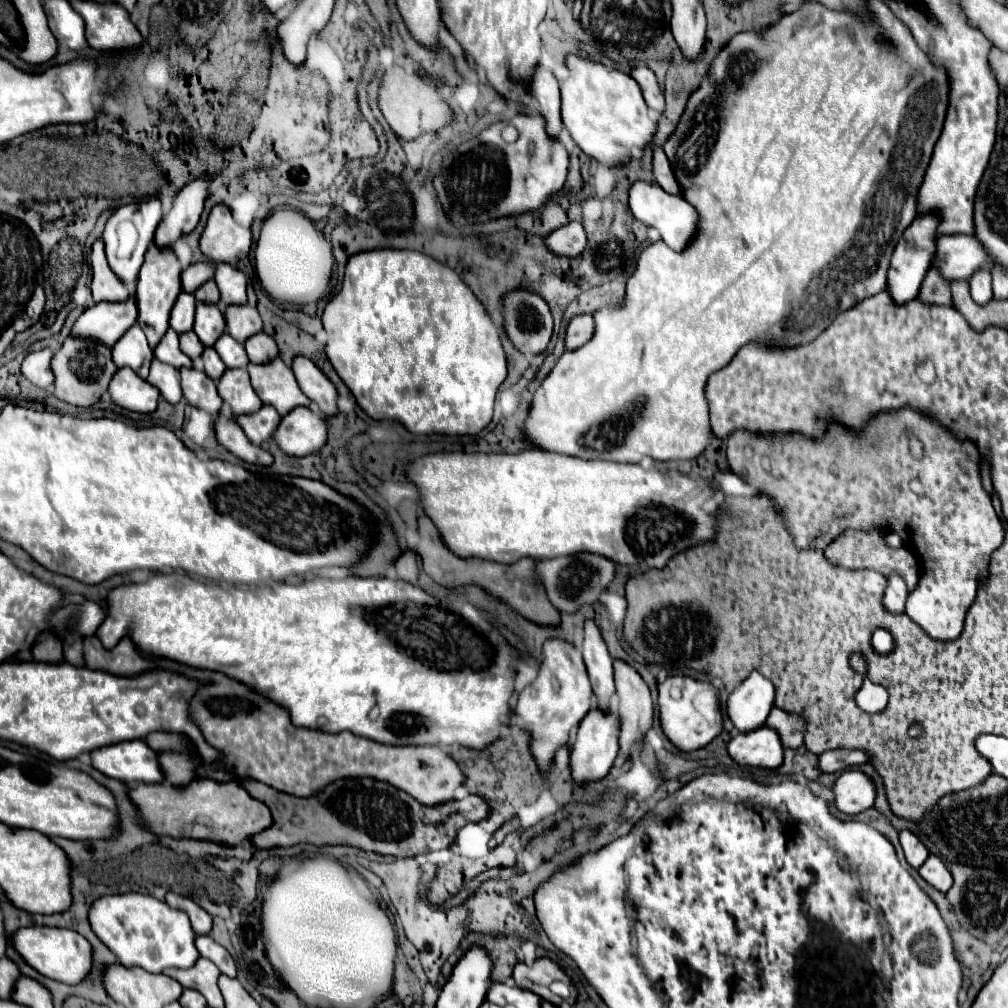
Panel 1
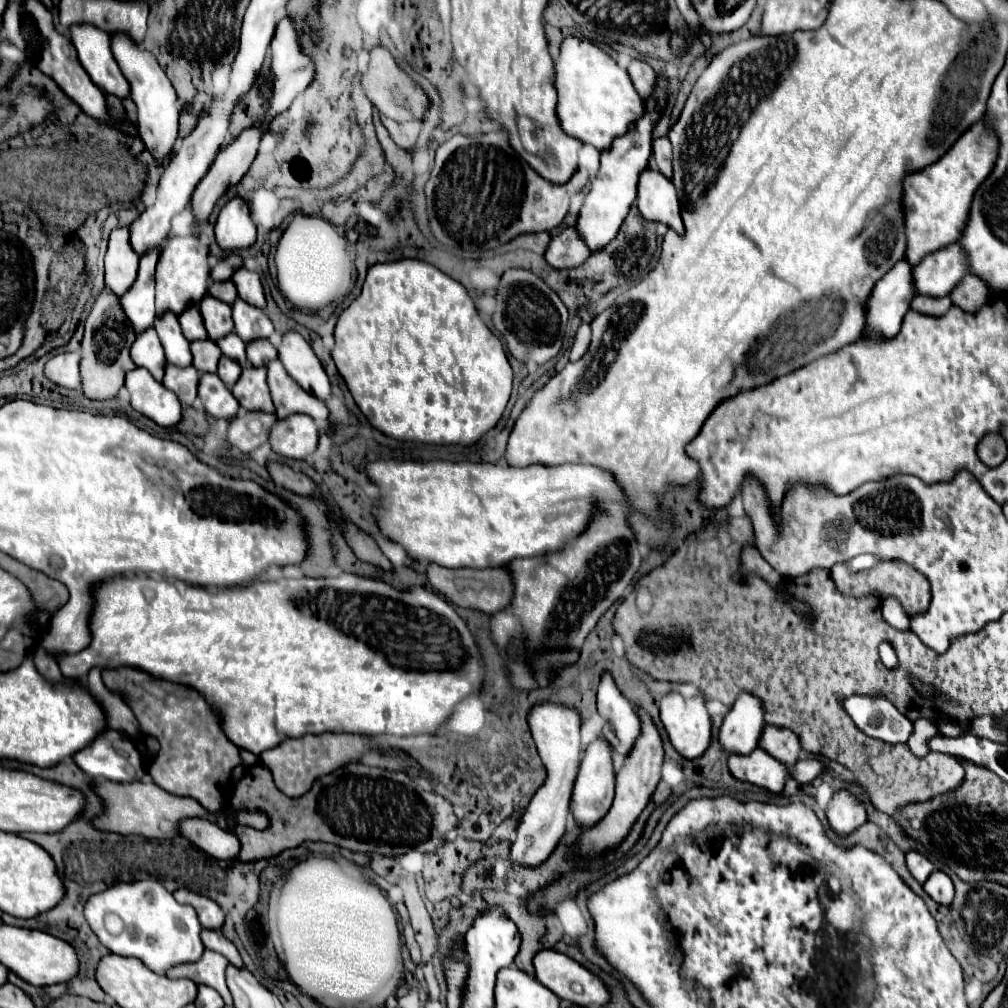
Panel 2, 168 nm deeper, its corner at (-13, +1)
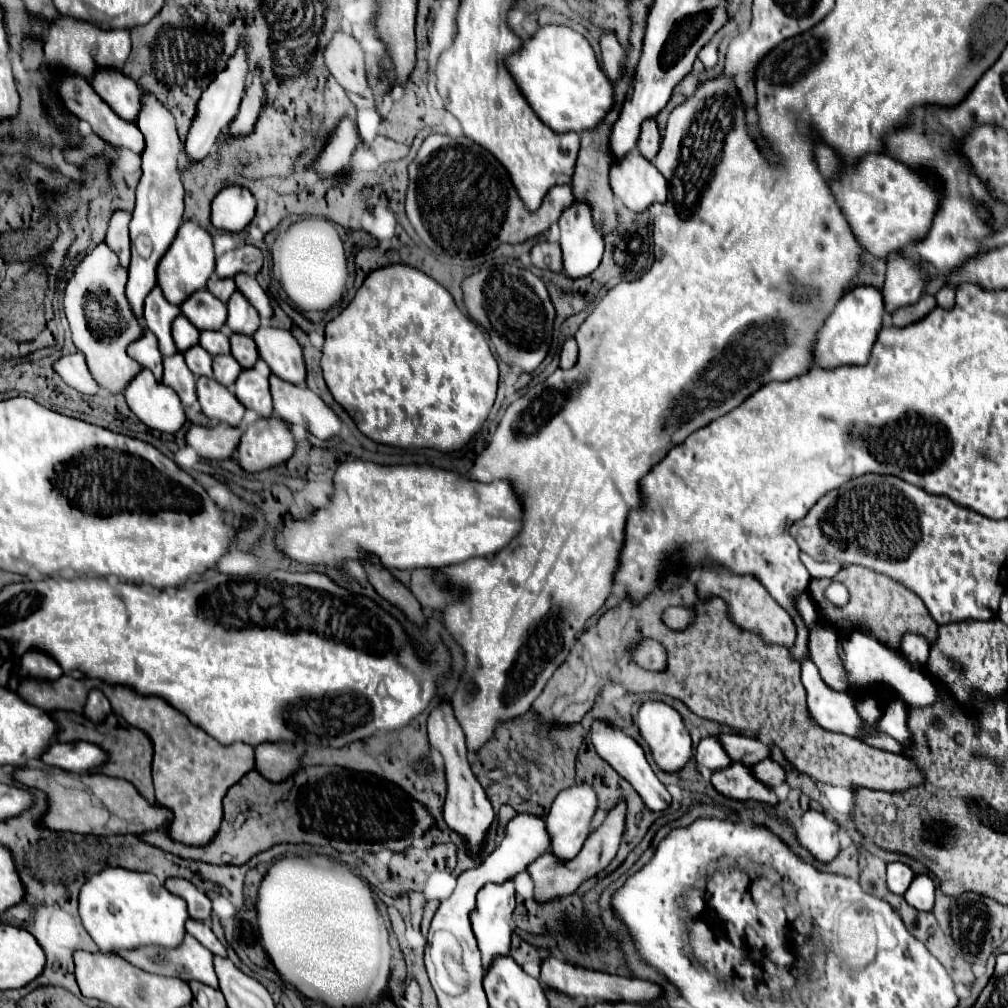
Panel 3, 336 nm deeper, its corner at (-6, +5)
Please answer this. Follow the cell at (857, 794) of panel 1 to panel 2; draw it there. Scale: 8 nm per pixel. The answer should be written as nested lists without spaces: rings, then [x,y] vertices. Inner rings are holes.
[[[840,789],[834,793],[834,797],[826,809],[826,815],[828,815],[830,827],[842,835],[854,831],[868,819],[864,803],[848,789]]]

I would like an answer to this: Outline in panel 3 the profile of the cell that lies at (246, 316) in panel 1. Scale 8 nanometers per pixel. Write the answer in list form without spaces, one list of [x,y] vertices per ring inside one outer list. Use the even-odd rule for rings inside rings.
[[[235,291],[227,303],[227,327],[233,333],[243,333],[243,335],[253,335],[259,329],[259,315],[255,307],[239,293]]]

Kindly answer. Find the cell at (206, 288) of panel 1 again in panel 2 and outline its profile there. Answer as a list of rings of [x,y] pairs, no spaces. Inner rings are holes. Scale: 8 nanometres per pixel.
[[[230,279],[228,281],[220,281],[220,283],[212,283],[208,287],[208,295],[216,297],[216,299],[228,303],[228,305],[232,305],[236,301],[236,297],[238,297],[236,295],[236,287],[234,287],[234,283]]]

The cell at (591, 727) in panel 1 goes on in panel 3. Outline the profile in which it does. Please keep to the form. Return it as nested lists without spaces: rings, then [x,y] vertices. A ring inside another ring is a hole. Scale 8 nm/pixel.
[[[577,781],[573,787],[569,787],[557,795],[557,799],[553,801],[553,807],[545,819],[545,825],[547,825],[547,833],[549,833],[549,841],[551,841],[551,853],[559,861],[569,861],[581,851],[581,847],[587,839],[589,823],[595,815],[595,809],[597,809],[597,795],[591,787],[587,787],[587,783]]]

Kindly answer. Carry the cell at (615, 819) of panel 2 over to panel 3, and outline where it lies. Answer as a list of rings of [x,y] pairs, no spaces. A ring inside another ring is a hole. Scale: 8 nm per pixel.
[[[617,807],[617,811],[613,811],[613,815],[607,815],[605,817],[605,823],[585,841],[583,849],[577,853],[575,859],[571,859],[569,863],[557,863],[553,859],[553,855],[543,853],[541,859],[535,859],[529,867],[527,867],[527,873],[531,875],[533,879],[533,897],[537,903],[549,903],[549,901],[555,901],[555,899],[561,899],[561,897],[567,897],[571,893],[575,893],[579,889],[579,885],[583,881],[587,881],[589,877],[597,875],[599,871],[603,871],[611,859],[615,857],[617,853],[617,847],[621,843],[621,831],[623,831],[623,825],[625,821],[621,819],[621,807]]]

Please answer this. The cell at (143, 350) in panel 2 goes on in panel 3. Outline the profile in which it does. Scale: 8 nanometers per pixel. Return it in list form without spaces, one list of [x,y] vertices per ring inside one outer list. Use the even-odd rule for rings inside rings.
[[[145,329],[145,335],[133,343],[133,347],[129,347],[129,355],[133,355],[133,359],[137,359],[141,363],[141,367],[149,367],[155,375],[157,381],[161,381],[163,375],[163,355],[159,353],[157,347],[157,337]]]

